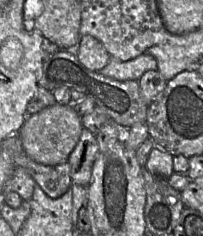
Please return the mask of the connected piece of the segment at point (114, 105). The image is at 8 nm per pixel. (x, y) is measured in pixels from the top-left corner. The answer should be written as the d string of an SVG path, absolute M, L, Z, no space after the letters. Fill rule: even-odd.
M59 50L45 59L39 70L37 82L39 87L50 91L69 88L84 93L93 100L96 111L106 114L121 129L127 129L138 122L146 122L148 105L141 97L138 81L119 81L101 72L91 71L77 59L72 50Z

